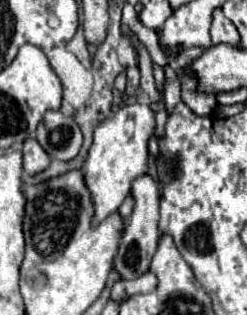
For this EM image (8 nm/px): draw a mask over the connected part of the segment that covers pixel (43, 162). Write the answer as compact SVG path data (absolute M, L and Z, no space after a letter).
M27 140L23 144L23 170L31 176L43 172L51 164L51 158L41 150L37 140Z

